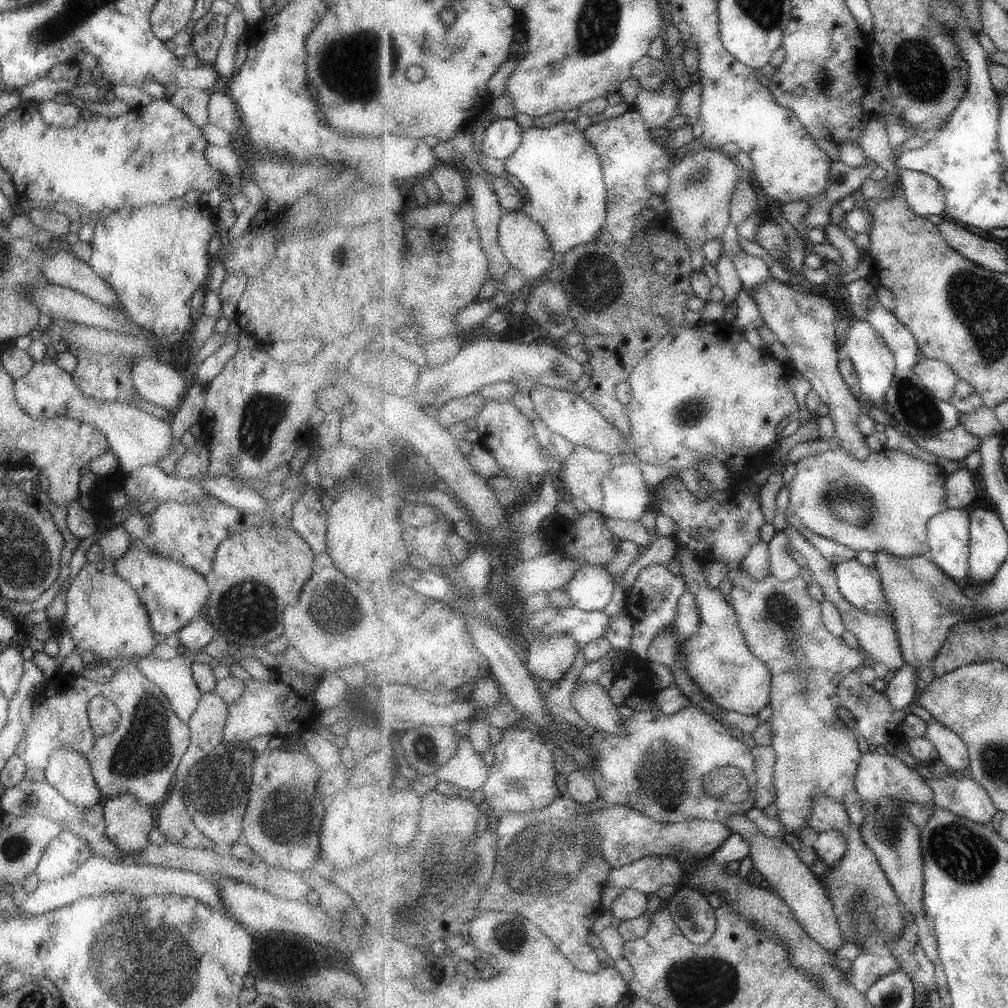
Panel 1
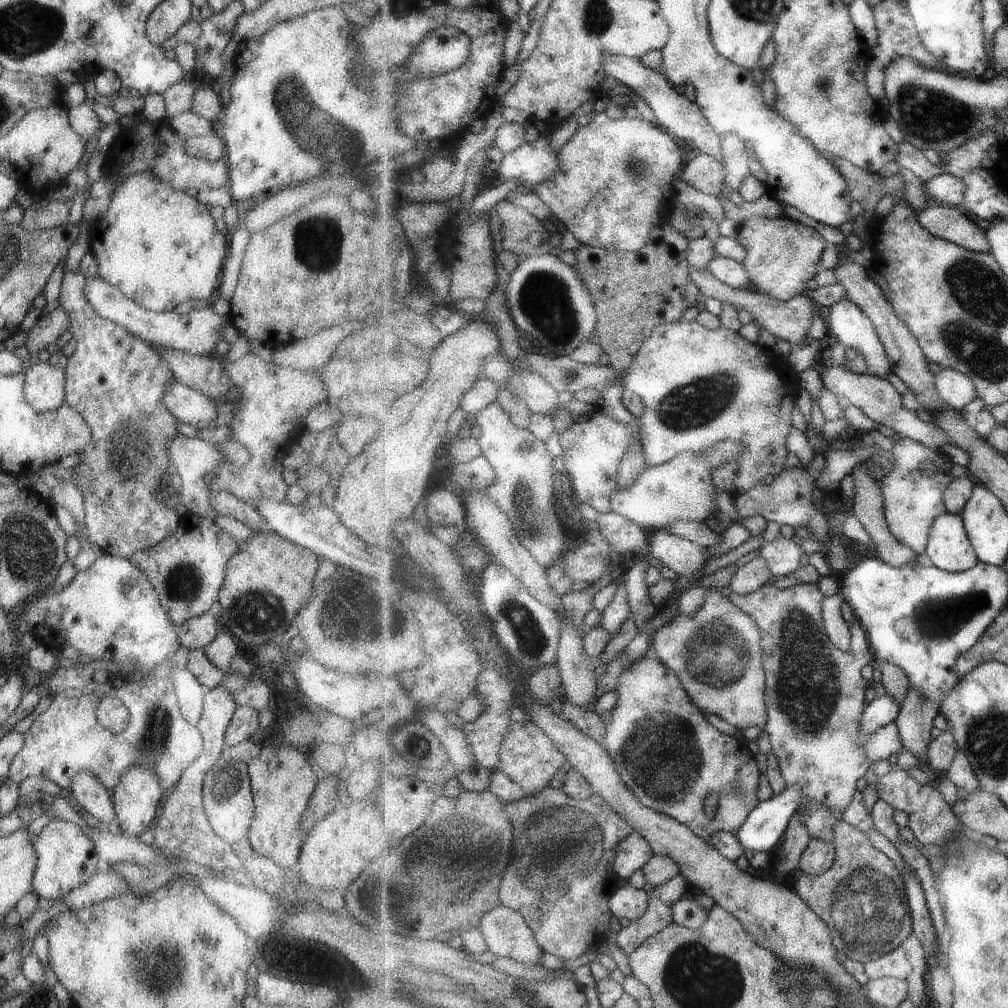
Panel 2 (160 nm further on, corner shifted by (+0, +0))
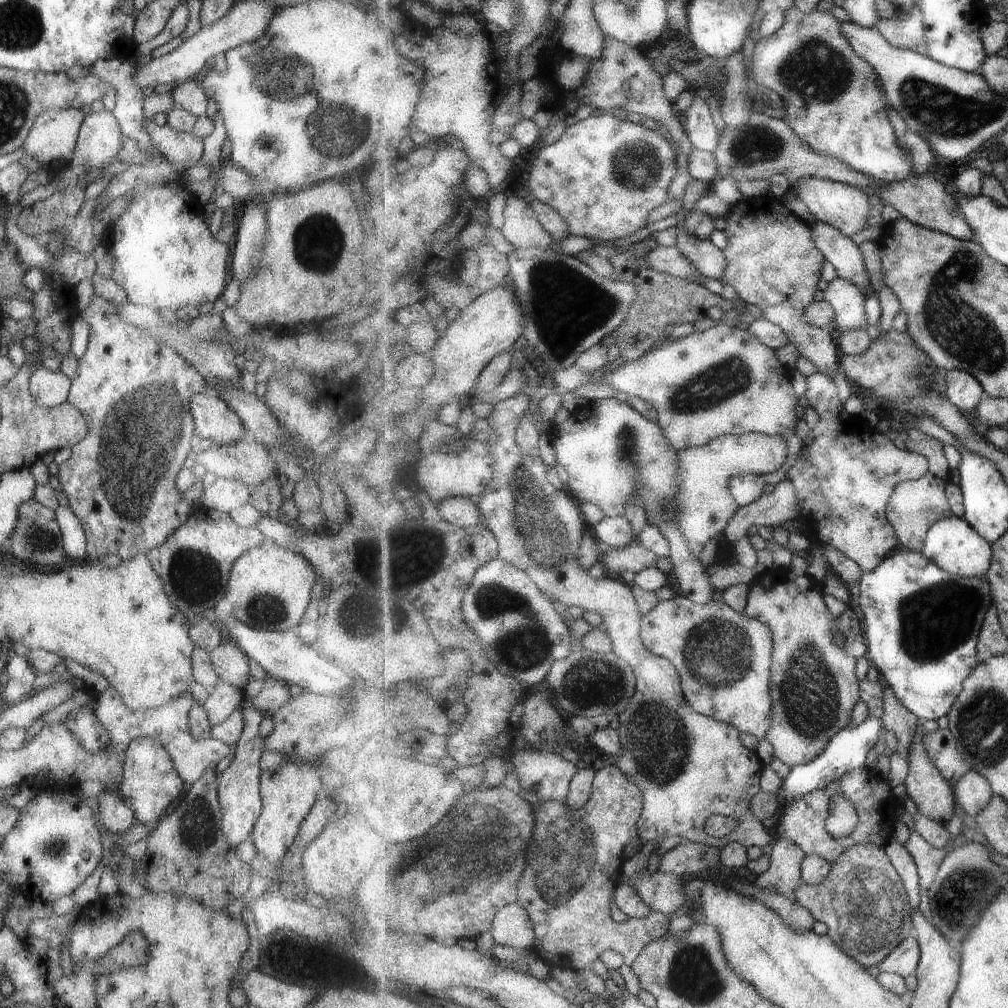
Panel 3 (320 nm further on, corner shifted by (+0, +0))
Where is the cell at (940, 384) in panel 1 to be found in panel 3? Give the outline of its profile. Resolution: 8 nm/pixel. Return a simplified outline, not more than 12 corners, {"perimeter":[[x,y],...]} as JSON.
{"perimeter":[[948,371],[946,396],[976,410],[986,390],[971,373]]}

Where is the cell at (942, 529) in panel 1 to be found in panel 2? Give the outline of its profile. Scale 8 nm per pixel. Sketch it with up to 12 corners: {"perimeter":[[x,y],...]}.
{"perimeter":[[964,518],[933,522],[926,552],[933,566],[965,572],[980,562]]}

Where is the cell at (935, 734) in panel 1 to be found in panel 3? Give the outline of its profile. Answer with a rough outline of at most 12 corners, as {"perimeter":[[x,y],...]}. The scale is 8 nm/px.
{"perimeter":[[974,770],[952,787],[956,802],[973,818],[994,796]]}

